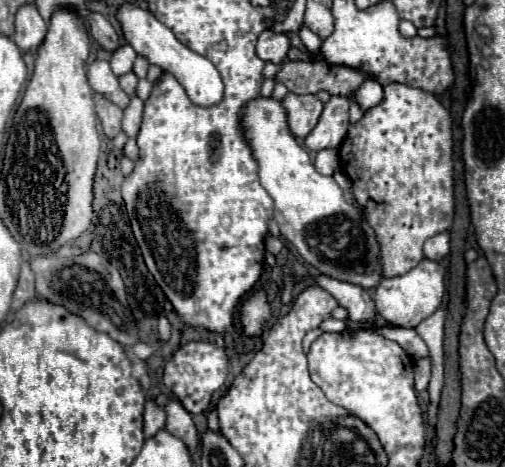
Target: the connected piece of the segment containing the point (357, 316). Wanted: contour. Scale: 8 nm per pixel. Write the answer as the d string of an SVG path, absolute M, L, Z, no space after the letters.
M319 274L315 278L317 286L321 286L323 290L327 290L337 302L339 306L343 306L349 312L349 320L351 322L373 322L375 320L375 304L369 296L367 290L363 290L361 286L355 286L351 282L343 282L325 274Z

